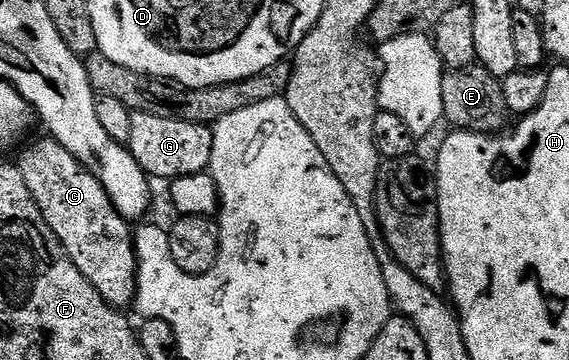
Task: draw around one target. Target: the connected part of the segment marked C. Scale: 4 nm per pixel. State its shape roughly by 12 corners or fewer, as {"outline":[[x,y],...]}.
{"outline":[[52,137],[17,168],[75,261],[118,309],[137,297],[130,220]]}

